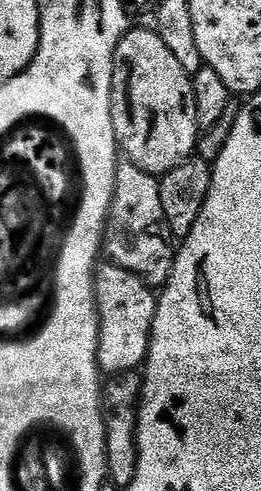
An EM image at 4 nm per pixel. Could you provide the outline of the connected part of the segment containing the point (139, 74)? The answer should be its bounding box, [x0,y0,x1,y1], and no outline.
[112,27,202,177]

